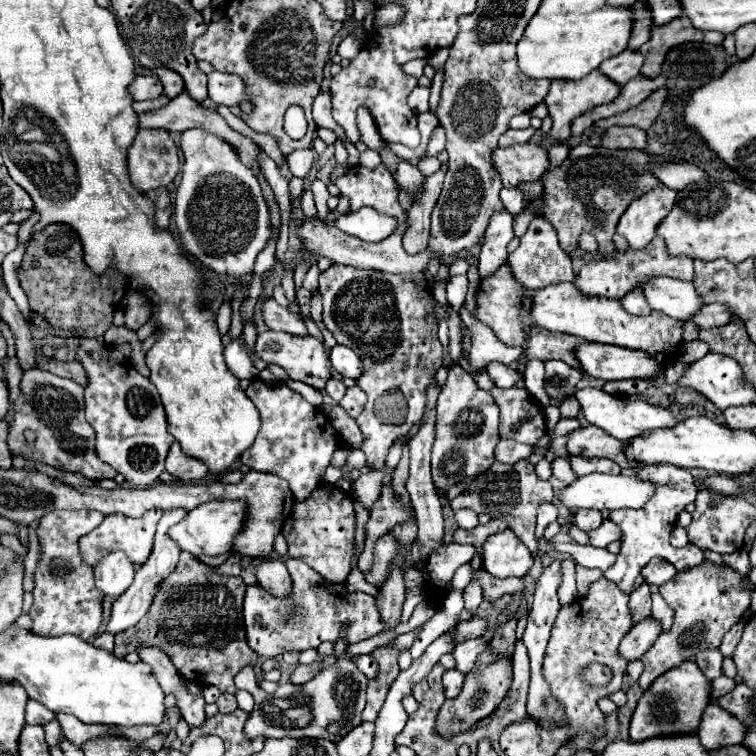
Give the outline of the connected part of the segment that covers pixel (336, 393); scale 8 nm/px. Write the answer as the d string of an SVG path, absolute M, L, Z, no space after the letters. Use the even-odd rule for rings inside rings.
M331 378L329 380L329 384L325 386L325 392L335 400L335 402L339 402L343 396L345 396L345 392L347 392L347 386L341 382L341 380L335 380L335 378Z

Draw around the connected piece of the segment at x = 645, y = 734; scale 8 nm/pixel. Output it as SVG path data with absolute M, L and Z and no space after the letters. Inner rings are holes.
M685 660L679 666L671 668L669 672L659 676L647 692L643 692L635 708L635 714L631 718L631 728L629 728L631 740L639 742L647 738L675 736L675 734L697 730L703 710L707 708L707 704L711 704L709 688L711 688L711 682L705 680L703 672L697 668L693 660Z

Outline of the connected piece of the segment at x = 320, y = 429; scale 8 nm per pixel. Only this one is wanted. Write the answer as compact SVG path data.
M251 380L245 390L251 402L261 412L261 430L251 448L241 456L241 462L251 470L271 472L285 478L297 500L305 500L313 488L321 482L325 468L331 464L333 452L341 446L341 438L333 428L327 414L311 406L301 394L293 392L289 386L273 386L263 380Z

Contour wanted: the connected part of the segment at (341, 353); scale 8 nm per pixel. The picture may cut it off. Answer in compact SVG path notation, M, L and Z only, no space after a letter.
M335 346L331 350L331 364L345 378L355 378L357 380L357 376L361 376L361 372L363 372L361 358L347 346Z

